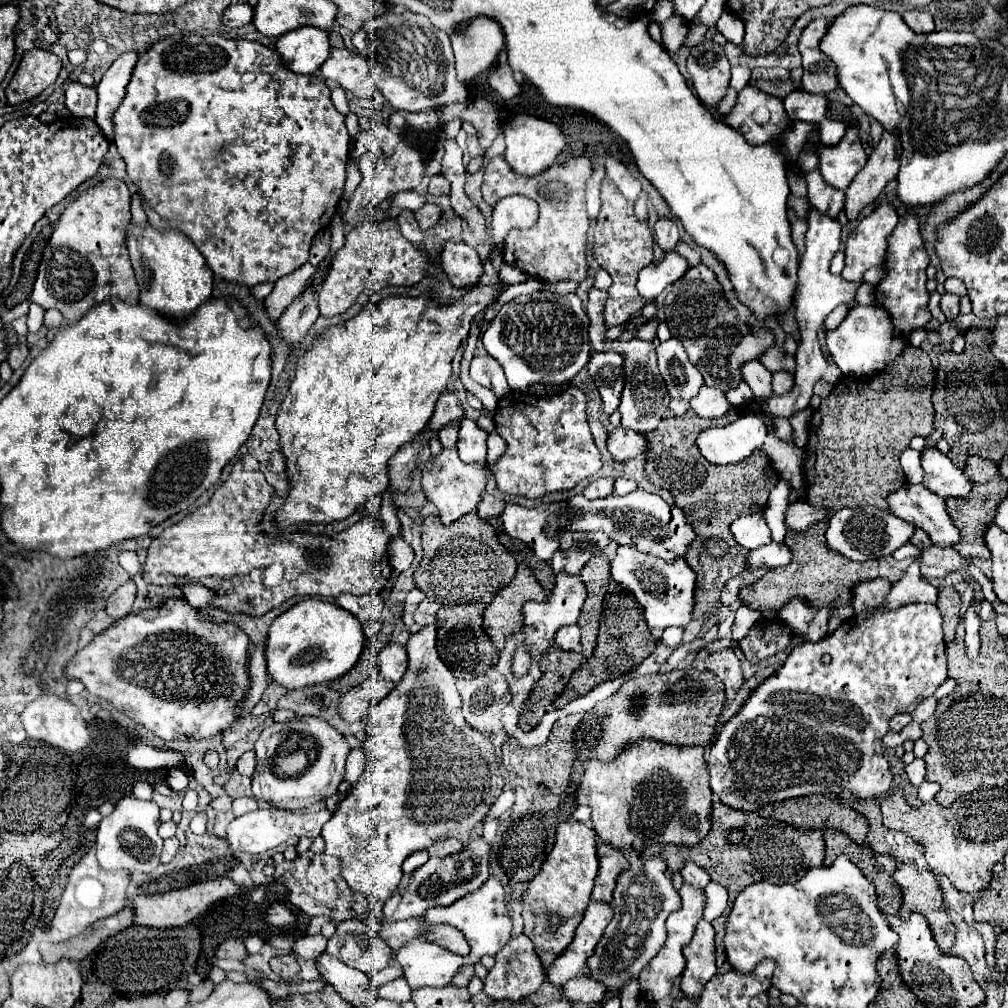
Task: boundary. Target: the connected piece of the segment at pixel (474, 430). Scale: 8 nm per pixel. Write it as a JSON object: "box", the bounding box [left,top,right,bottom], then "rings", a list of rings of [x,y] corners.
{"box":[460,420,488,462],"rings":[[[462,420],[460,422],[460,458],[464,462],[486,462],[486,438],[488,434],[476,426],[472,420]]]}

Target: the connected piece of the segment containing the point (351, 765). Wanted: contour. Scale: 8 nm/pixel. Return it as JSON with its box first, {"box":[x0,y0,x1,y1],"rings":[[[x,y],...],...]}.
{"box":[346,748,366,784],"rings":[[[354,748],[348,756],[348,762],[346,762],[346,782],[348,784],[354,784],[358,782],[360,774],[364,772],[364,766],[366,766],[366,752],[364,748]]]}

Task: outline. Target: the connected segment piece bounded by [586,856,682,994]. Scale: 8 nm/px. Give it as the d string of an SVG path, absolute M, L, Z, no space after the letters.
M662 858L634 860L632 870L622 872L614 890L614 918L606 926L594 954L588 958L588 974L592 980L602 982L606 992L622 990L632 978L636 978L646 964L656 956L666 940L664 922L668 914L678 910L682 904L680 894L674 890L666 876L666 864Z

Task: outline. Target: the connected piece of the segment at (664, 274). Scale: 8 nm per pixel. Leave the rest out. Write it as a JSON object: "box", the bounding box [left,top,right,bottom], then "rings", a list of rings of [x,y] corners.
{"box":[640,252,688,302],"rings":[[[666,252],[660,262],[650,264],[640,272],[640,296],[652,302],[666,286],[678,280],[686,272],[686,268],[688,262],[678,252]]]}

